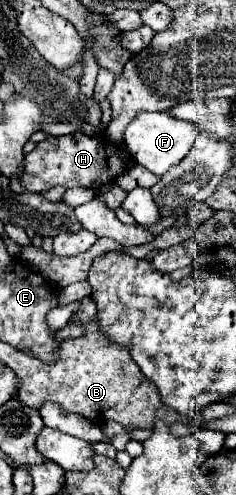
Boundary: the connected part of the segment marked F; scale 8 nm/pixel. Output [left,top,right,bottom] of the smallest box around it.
[123,110,199,176]

